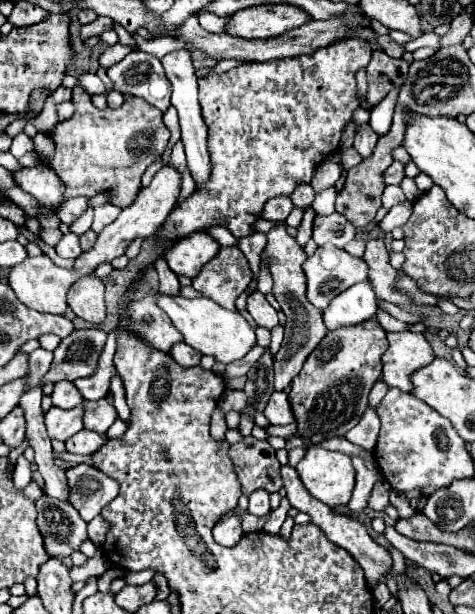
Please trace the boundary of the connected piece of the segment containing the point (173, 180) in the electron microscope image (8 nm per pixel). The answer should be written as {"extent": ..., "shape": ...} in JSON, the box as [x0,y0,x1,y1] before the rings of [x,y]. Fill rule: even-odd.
{"extent":[76,166,182,272],"shape":[[[172,166],[172,168],[160,168],[156,172],[156,176],[152,178],[150,186],[140,190],[140,194],[136,196],[136,200],[128,206],[128,208],[122,208],[120,216],[108,224],[100,234],[98,234],[98,240],[94,244],[94,248],[86,254],[80,254],[76,258],[76,268],[80,272],[92,272],[100,262],[110,262],[114,260],[116,256],[124,254],[126,246],[134,240],[134,238],[146,238],[146,236],[152,236],[156,234],[156,230],[162,226],[162,222],[166,222],[166,218],[170,216],[170,210],[174,210],[176,206],[176,198],[180,194],[180,188],[182,188],[182,174]]]}

